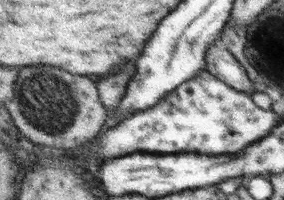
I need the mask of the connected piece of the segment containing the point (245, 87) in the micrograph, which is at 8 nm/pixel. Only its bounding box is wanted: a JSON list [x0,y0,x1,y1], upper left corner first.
[207,41,257,95]

